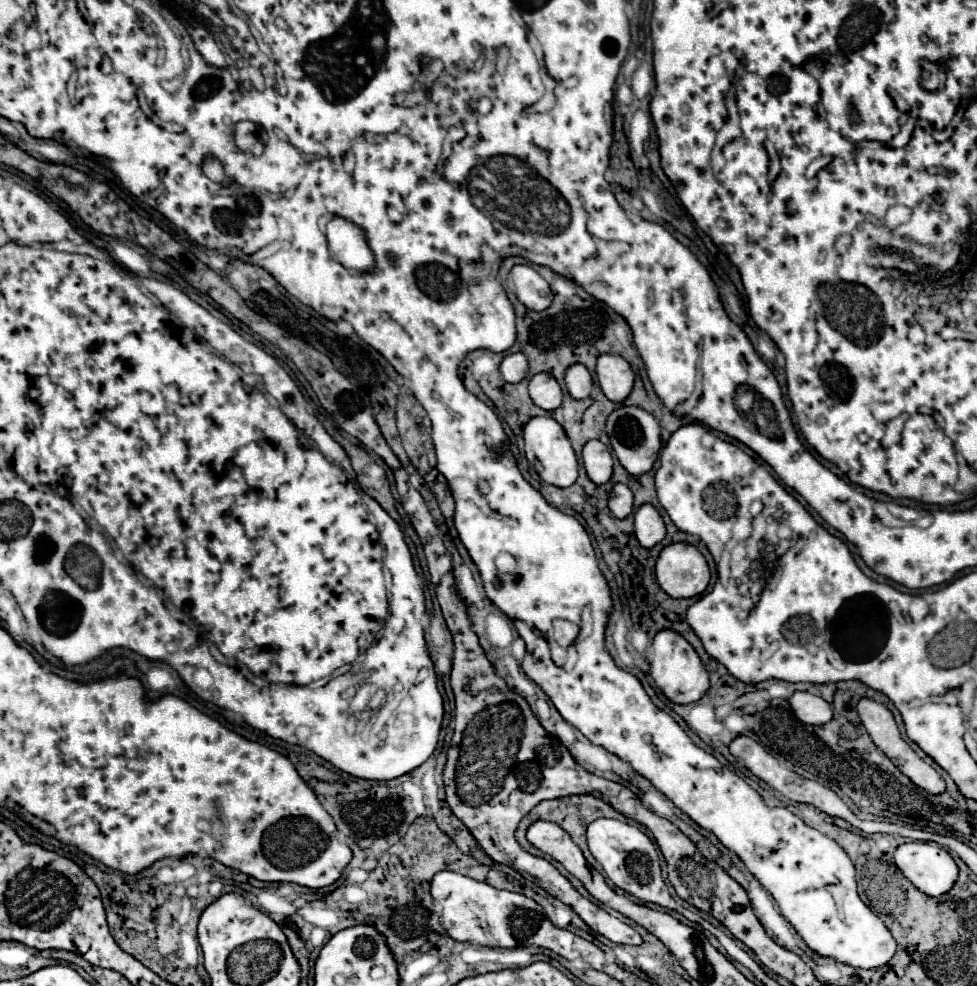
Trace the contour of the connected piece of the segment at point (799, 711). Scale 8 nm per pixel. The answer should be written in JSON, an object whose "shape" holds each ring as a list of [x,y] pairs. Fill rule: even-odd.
{"shape":[[[795,692],[789,698],[793,714],[803,722],[803,724],[827,724],[833,718],[831,706],[809,692]]]}

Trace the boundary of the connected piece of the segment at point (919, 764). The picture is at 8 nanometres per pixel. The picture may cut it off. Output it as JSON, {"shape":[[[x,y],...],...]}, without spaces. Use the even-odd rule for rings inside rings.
{"shape":[[[863,698],[863,700],[859,700],[859,704],[857,704],[857,712],[859,712],[859,718],[861,718],[863,726],[867,728],[871,740],[875,742],[875,746],[877,746],[879,750],[883,750],[883,752],[887,754],[887,758],[889,758],[913,784],[917,784],[919,788],[923,788],[923,790],[929,792],[929,794],[941,794],[941,792],[945,792],[945,782],[943,782],[943,778],[941,778],[929,764],[925,764],[925,762],[909,748],[909,744],[901,738],[901,734],[899,734],[899,730],[897,730],[897,724],[895,724],[893,714],[891,714],[883,704],[879,704],[879,702],[875,702],[875,700],[869,700],[869,698]]]}

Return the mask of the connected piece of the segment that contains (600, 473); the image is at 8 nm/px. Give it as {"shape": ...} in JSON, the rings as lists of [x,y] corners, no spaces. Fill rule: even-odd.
{"shape":[[[589,440],[583,446],[583,464],[585,464],[587,476],[595,484],[607,484],[611,480],[613,458],[611,458],[611,454],[603,442]]]}

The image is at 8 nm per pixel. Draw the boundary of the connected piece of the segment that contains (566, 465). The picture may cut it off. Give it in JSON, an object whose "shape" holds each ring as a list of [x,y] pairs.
{"shape":[[[541,416],[531,418],[523,428],[523,436],[525,436],[527,460],[547,484],[567,488],[577,480],[577,470],[579,470],[577,456],[571,448],[571,442],[569,442],[565,430],[553,418],[541,418]]]}

